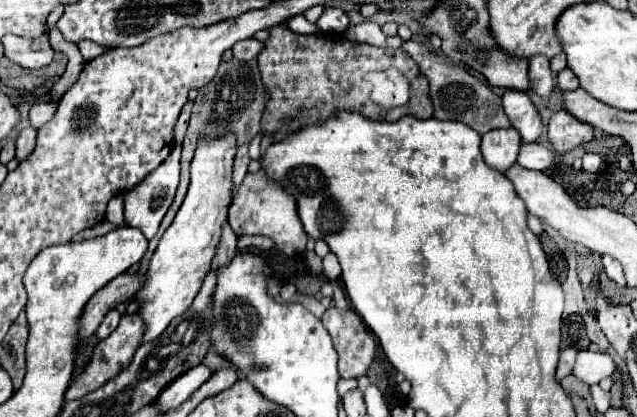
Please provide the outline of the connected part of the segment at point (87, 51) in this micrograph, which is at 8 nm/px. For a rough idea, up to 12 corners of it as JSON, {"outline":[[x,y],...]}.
{"outline":[[89,40],[77,46],[86,62],[107,50]]}

